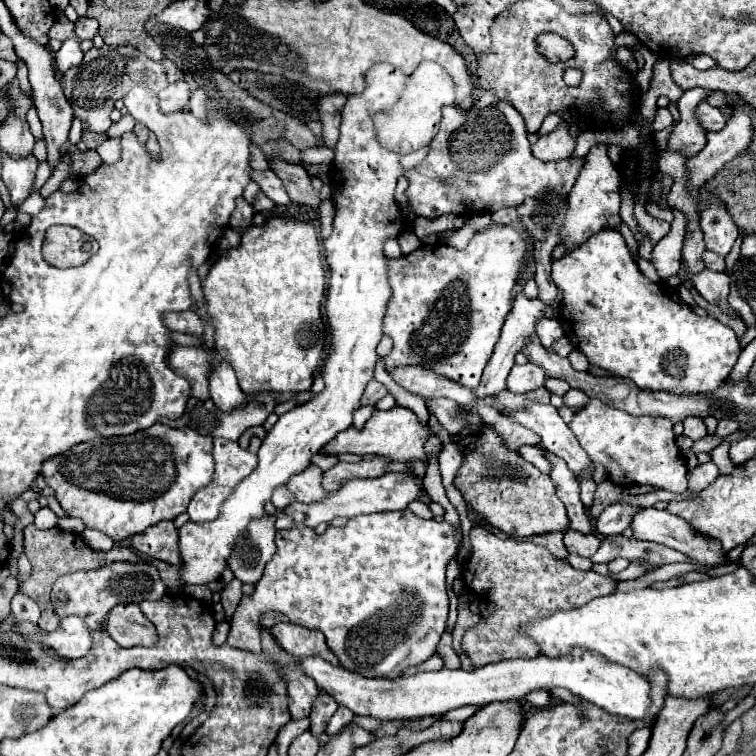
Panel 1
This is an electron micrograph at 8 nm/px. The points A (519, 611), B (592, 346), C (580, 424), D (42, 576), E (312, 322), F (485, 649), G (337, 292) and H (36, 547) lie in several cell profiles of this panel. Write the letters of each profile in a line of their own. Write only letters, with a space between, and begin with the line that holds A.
A F
B
C
D H
E
G

